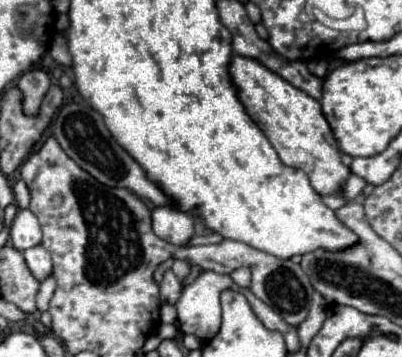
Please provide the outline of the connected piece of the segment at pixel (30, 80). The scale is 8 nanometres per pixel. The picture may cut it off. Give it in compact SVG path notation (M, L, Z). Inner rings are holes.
M35 68L35 70L29 70L25 72L19 82L17 82L17 88L21 90L23 94L23 112L29 114L29 116L35 116L41 108L41 102L47 94L51 86L51 80L49 80L49 74L41 68Z

